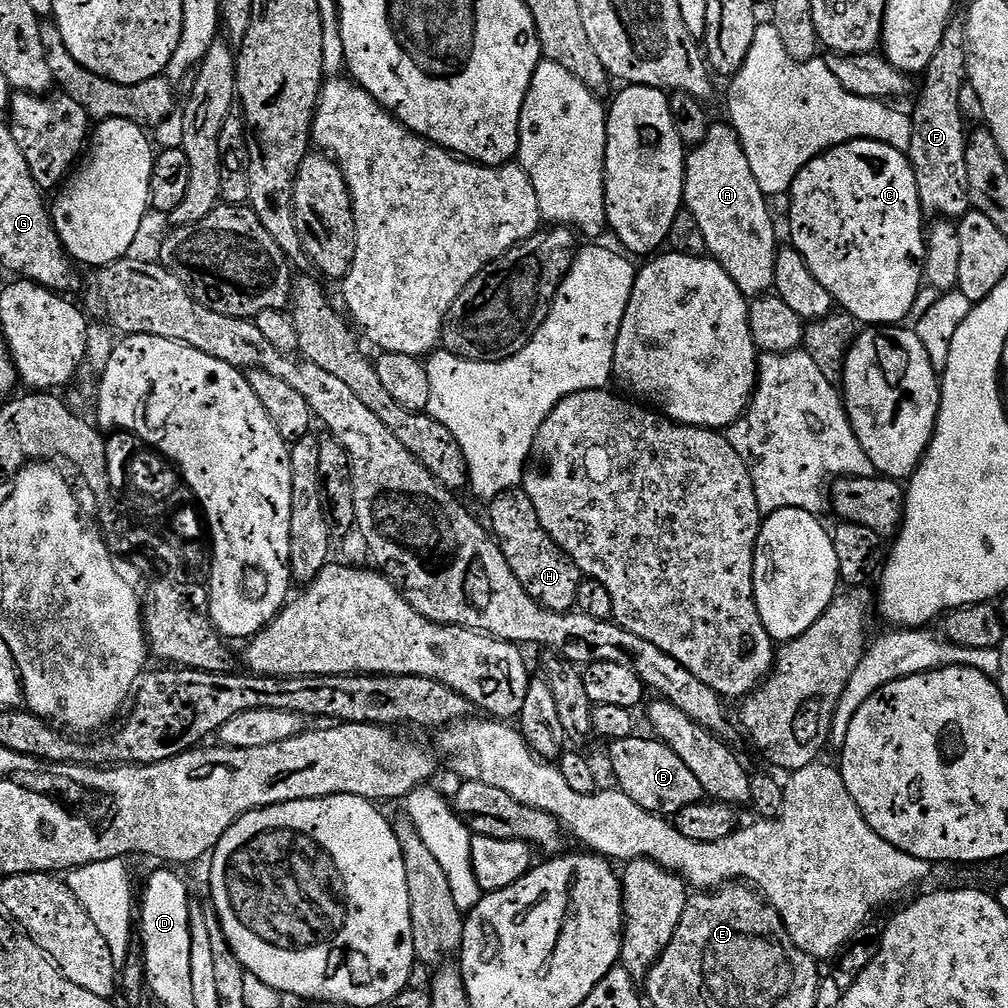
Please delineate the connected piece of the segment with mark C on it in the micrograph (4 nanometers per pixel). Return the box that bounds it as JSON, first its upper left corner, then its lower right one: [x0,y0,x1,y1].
[788,140,926,326]

